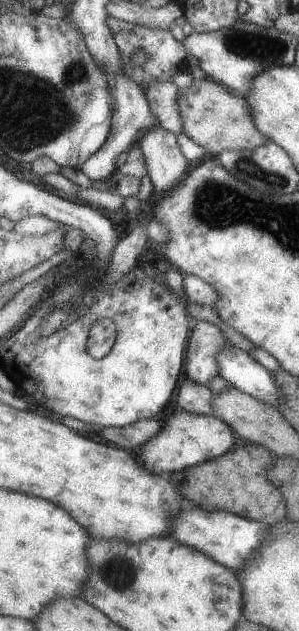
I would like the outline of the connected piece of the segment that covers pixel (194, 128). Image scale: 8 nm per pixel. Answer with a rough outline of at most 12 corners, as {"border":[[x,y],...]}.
{"border":[[185,81],[185,135],[217,156],[271,141],[245,95]]}

